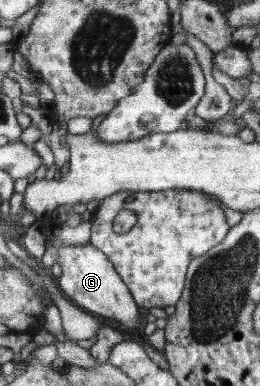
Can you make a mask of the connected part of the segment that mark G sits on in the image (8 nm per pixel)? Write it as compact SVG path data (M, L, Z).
M91 242L89 244L54 244L59 263L56 267L55 281L64 290L65 296L71 298L79 307L99 316L104 322L112 318L120 322L129 331L143 327L145 312L137 304L130 288L117 272L113 262Z

